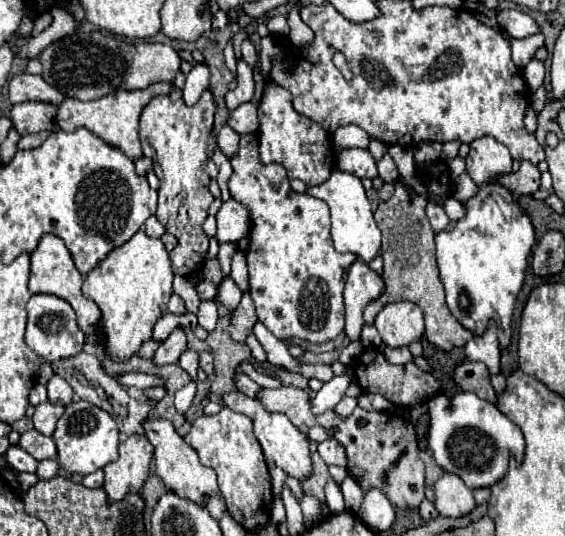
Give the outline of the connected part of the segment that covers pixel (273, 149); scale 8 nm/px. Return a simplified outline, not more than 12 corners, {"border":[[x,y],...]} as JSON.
{"border":[[269,82],[259,102],[259,158],[289,180],[323,184],[329,134]]}

